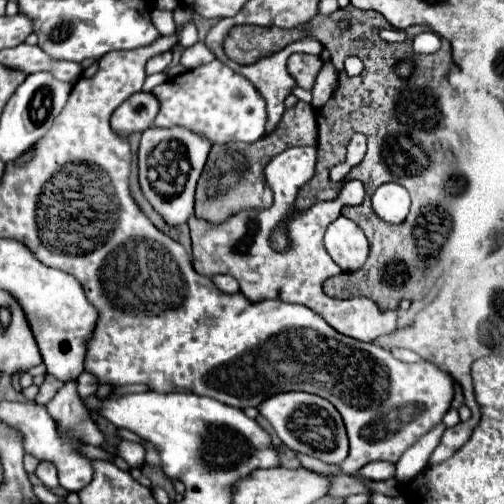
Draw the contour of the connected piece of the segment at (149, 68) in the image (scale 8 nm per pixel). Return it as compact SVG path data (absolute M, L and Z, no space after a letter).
M164 52L158 56L152 56L146 62L146 74L156 74L156 72L164 72L168 68L168 64L172 62L172 52Z

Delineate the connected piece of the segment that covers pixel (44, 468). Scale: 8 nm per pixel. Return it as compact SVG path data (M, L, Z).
M42 462L42 464L36 468L36 476L44 482L44 486L56 488L56 468L54 468L54 464Z

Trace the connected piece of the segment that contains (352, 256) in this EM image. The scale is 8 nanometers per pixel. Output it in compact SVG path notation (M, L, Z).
M340 216L336 218L324 236L324 244L332 260L344 268L344 272L354 272L362 268L368 258L368 240L364 232L354 224L354 220Z

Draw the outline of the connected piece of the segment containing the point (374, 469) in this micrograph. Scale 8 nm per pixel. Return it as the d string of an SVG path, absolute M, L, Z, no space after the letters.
M370 462L364 468L360 468L360 474L370 480L388 480L394 478L394 464L392 462Z

